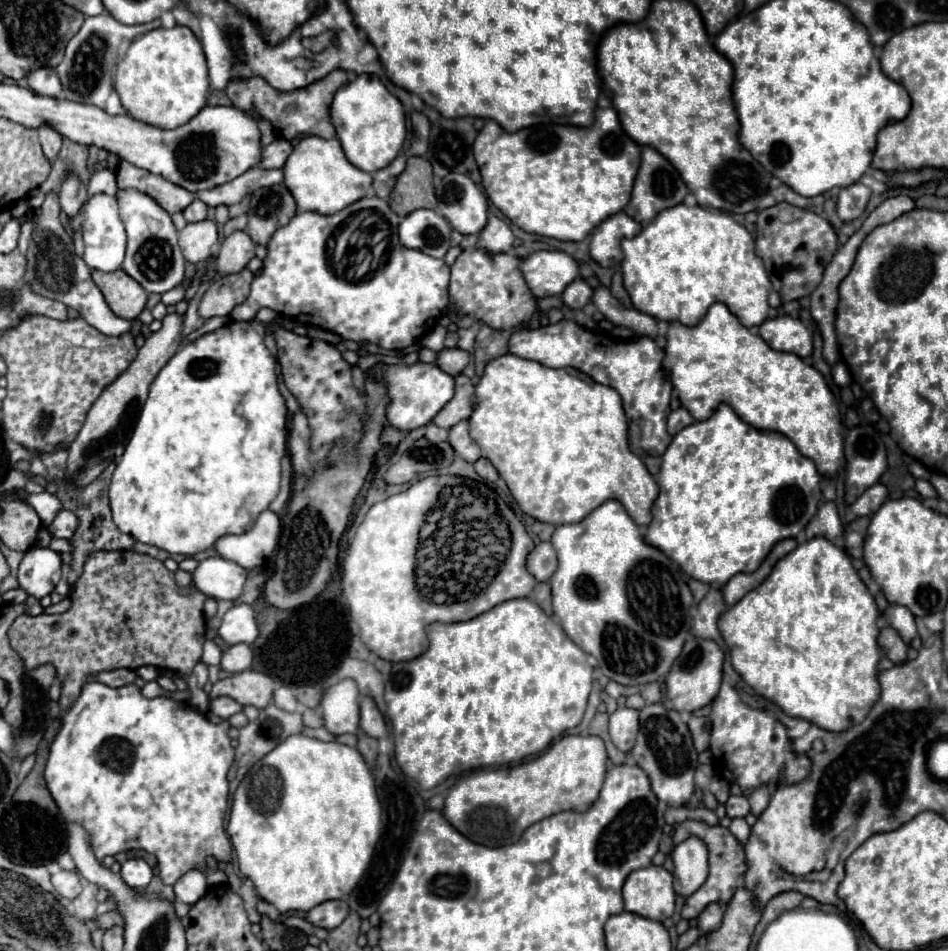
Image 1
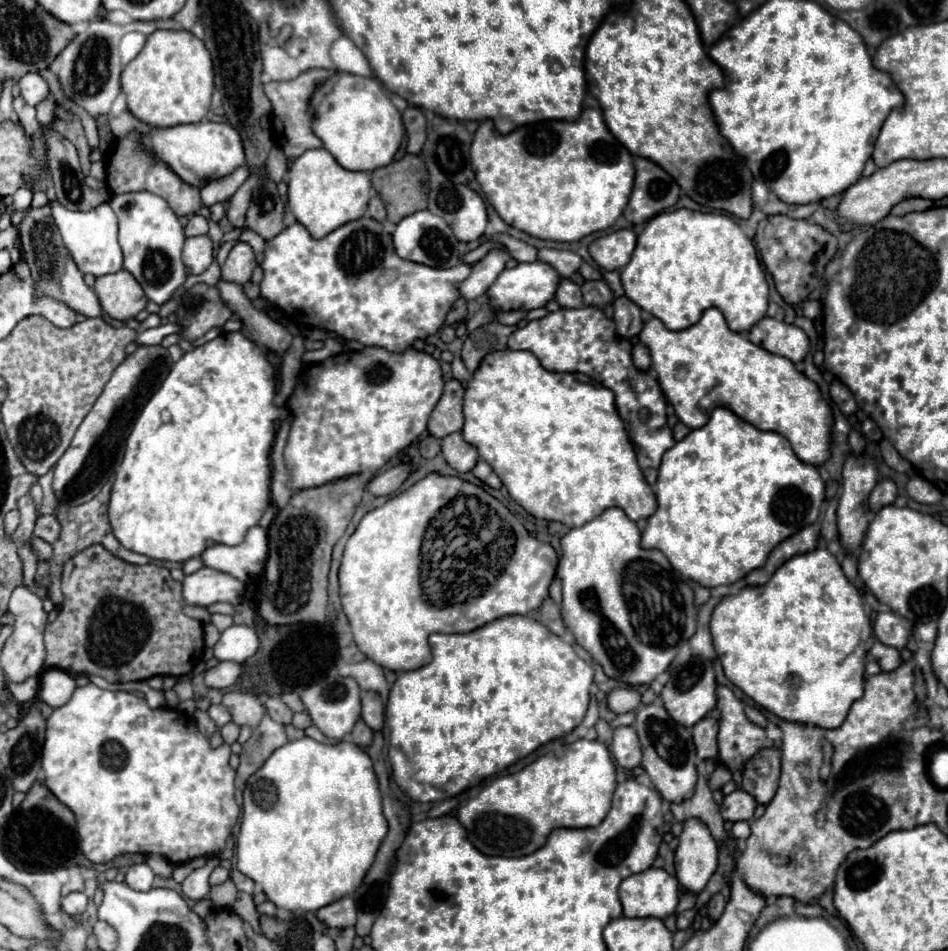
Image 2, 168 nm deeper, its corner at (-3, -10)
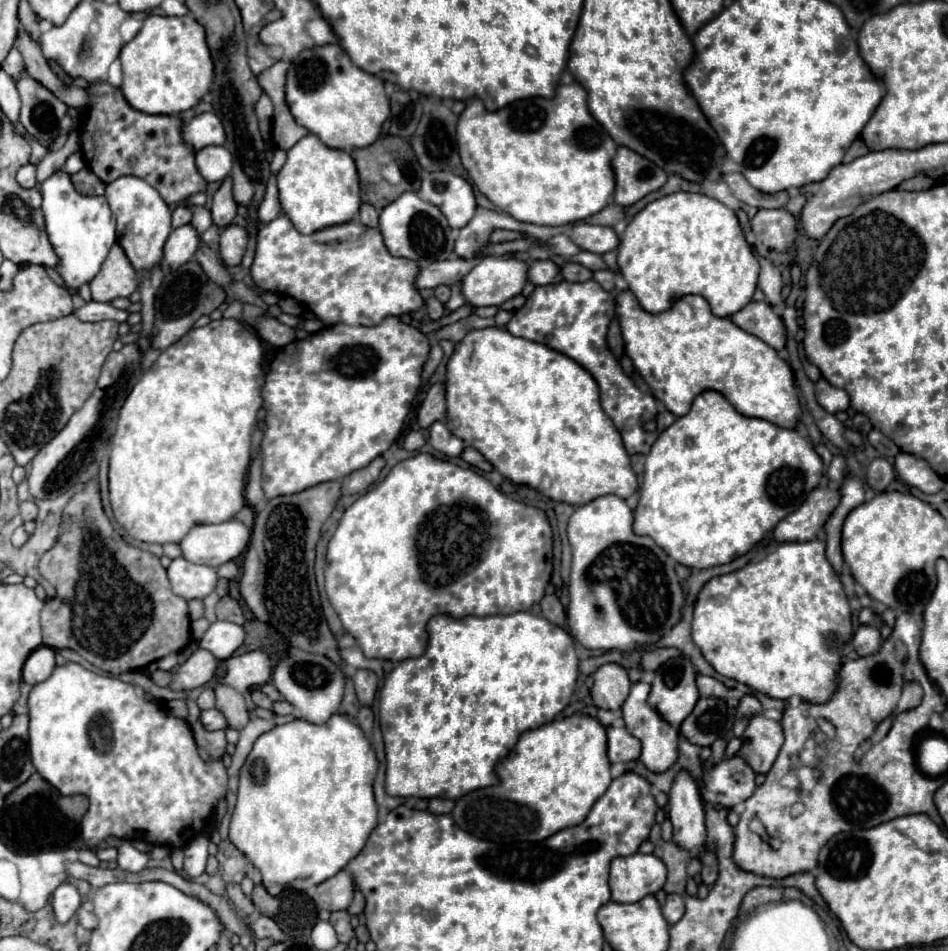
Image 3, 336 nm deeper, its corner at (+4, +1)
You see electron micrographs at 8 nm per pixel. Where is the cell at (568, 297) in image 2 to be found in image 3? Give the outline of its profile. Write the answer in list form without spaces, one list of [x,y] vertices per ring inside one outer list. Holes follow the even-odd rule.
[[[532,261],[532,273],[530,281],[534,285],[552,285],[560,281],[560,267],[554,261]]]

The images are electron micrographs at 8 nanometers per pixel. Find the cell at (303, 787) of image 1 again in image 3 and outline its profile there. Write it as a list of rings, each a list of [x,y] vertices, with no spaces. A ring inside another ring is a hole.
[[[342,713],[332,715],[332,721],[326,723],[326,725],[312,725],[304,719],[294,719],[290,723],[276,725],[272,731],[268,731],[268,733],[264,733],[256,739],[256,745],[254,745],[252,753],[248,755],[244,767],[240,769],[238,801],[236,801],[236,807],[234,807],[234,813],[232,813],[232,823],[230,823],[230,841],[234,843],[234,847],[238,851],[242,851],[250,859],[250,863],[256,869],[260,869],[262,885],[266,887],[266,891],[270,895],[280,895],[284,889],[308,891],[310,887],[316,887],[316,885],[324,883],[326,879],[334,877],[338,871],[342,871],[362,851],[368,835],[378,825],[376,801],[374,801],[374,791],[372,791],[376,771],[378,771],[378,761],[376,761],[376,755],[370,747],[370,741],[364,737],[362,729],[348,715],[342,715]]]

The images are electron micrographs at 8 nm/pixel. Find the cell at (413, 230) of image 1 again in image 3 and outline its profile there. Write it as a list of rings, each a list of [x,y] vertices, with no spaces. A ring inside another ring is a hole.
[[[412,191],[402,193],[394,203],[390,203],[380,213],[380,233],[392,255],[412,259],[418,265],[448,259],[454,251],[454,235],[452,235],[452,229],[450,229],[446,217],[442,215],[442,211],[436,205],[422,201]]]

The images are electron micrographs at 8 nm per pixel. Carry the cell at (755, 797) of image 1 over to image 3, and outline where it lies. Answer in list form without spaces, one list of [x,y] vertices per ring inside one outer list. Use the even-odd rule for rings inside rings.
[[[756,715],[750,719],[742,735],[742,749],[738,751],[738,757],[742,757],[754,769],[754,773],[766,775],[776,761],[782,743],[784,733],[780,723]]]

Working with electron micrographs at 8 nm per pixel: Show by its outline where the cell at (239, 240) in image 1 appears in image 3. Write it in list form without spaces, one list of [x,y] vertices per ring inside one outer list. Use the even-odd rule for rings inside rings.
[[[228,225],[220,235],[220,257],[224,265],[240,265],[248,245],[248,229],[240,225]]]

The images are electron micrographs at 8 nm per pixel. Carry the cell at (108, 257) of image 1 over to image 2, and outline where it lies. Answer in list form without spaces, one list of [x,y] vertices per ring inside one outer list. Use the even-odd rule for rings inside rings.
[[[53,200],[49,206],[53,212],[55,224],[59,224],[63,244],[67,246],[73,262],[83,274],[93,274],[95,278],[99,278],[123,268],[123,252],[117,242],[117,216],[109,204],[101,204],[89,212],[75,212],[75,210],[63,208],[63,204],[59,204],[57,200]]]

